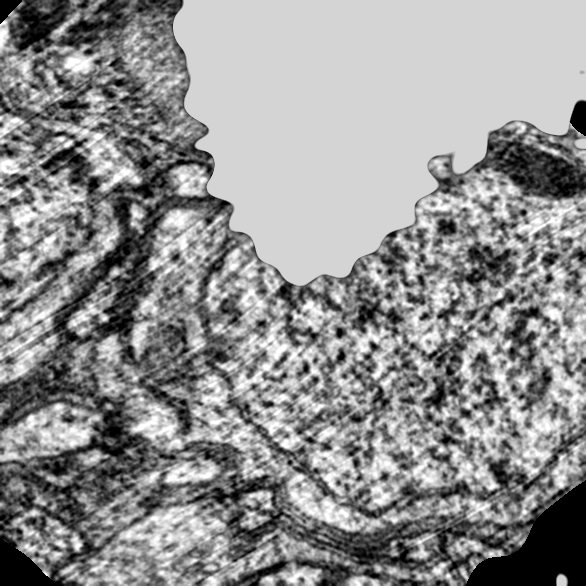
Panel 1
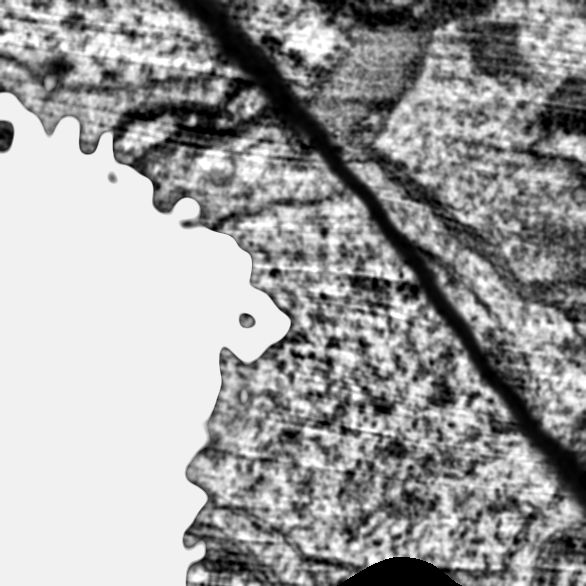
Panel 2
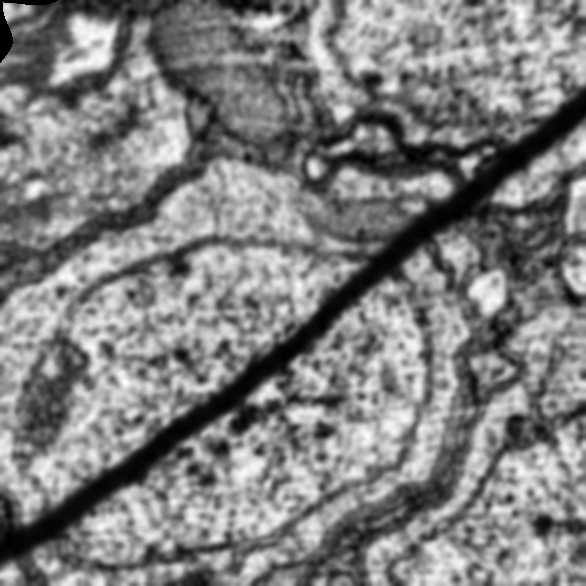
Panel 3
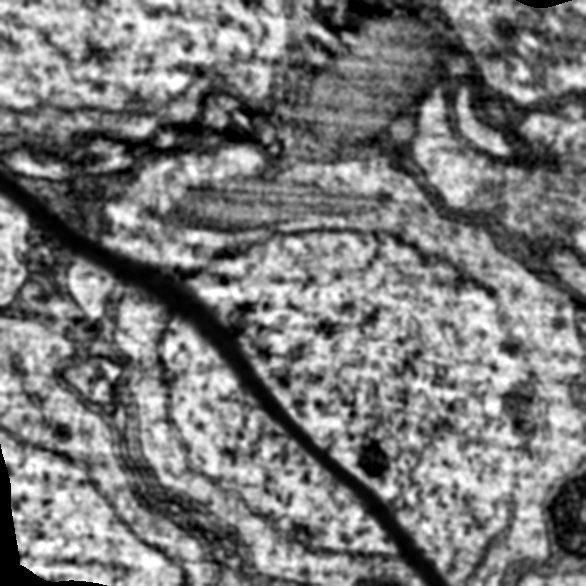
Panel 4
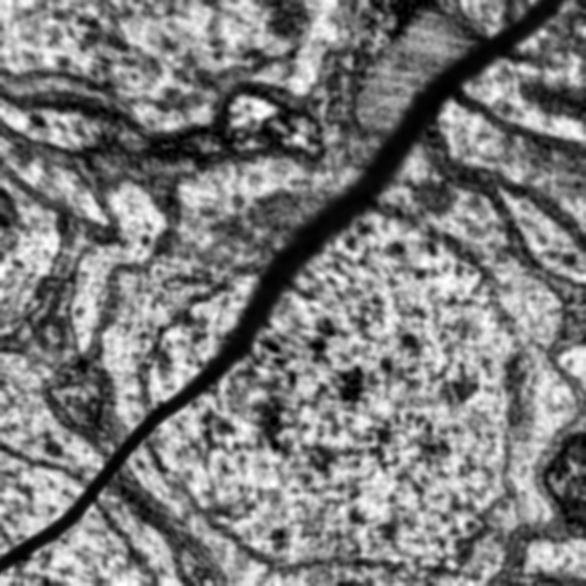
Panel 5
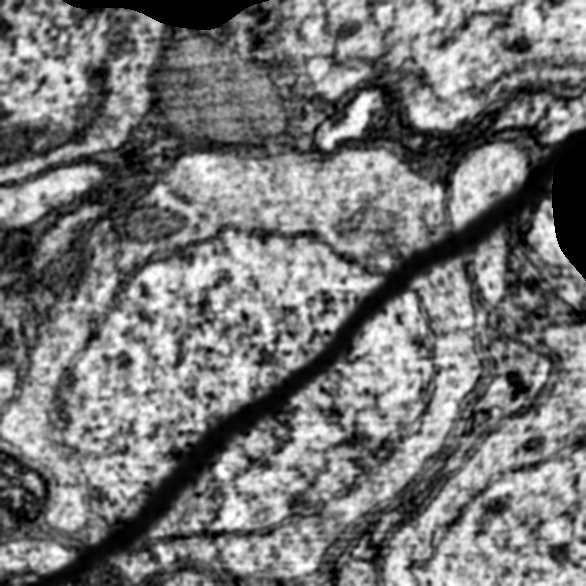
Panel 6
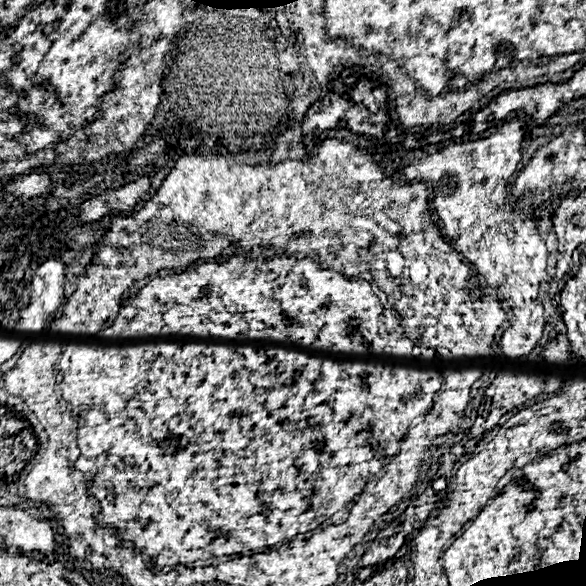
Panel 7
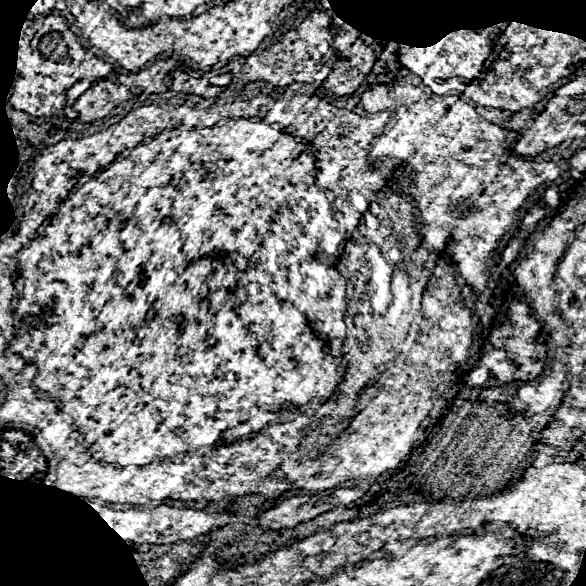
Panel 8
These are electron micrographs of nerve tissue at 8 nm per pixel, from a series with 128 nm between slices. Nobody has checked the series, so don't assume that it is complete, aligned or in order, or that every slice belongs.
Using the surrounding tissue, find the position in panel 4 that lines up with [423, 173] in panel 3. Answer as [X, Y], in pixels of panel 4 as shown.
[170, 156]

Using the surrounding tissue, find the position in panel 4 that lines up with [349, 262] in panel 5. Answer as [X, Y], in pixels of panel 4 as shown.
[364, 290]

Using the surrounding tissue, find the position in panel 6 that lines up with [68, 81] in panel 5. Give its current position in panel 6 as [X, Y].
[520, 80]

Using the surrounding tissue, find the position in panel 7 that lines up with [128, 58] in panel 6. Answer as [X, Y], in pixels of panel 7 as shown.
[127, 42]

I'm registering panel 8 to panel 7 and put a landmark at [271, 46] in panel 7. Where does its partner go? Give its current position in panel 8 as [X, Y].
[513, 434]

